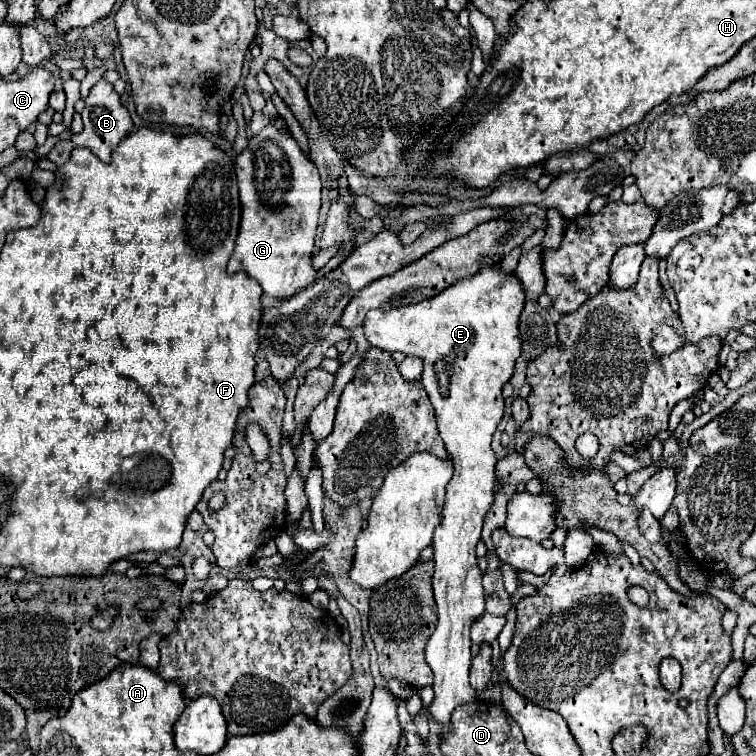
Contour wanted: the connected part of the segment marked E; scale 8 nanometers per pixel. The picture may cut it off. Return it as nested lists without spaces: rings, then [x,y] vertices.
[[[487,266],[485,270],[481,270],[481,274],[465,278],[457,282],[455,286],[449,286],[441,294],[429,300],[423,300],[419,304],[409,304],[405,308],[395,308],[389,312],[369,310],[363,322],[363,332],[371,346],[381,348],[385,352],[403,352],[407,356],[419,356],[421,360],[425,360],[425,370],[423,370],[421,380],[427,380],[423,382],[423,386],[435,408],[441,438],[455,466],[455,474],[451,482],[447,484],[443,522],[435,528],[435,534],[433,534],[433,548],[435,548],[433,592],[435,592],[439,622],[425,646],[425,660],[431,666],[433,676],[435,676],[433,680],[435,698],[429,710],[431,710],[433,720],[441,726],[449,724],[451,714],[457,706],[465,702],[473,702],[473,698],[477,698],[475,690],[469,684],[469,666],[471,666],[469,628],[471,628],[471,622],[485,612],[485,598],[483,598],[483,586],[481,586],[481,570],[475,558],[475,546],[481,540],[483,518],[489,512],[489,506],[493,504],[497,456],[491,450],[491,436],[497,430],[497,424],[505,408],[501,386],[511,378],[515,360],[521,354],[517,322],[519,322],[519,314],[523,306],[525,306],[525,292],[519,280],[513,274],[501,272],[499,266]]]

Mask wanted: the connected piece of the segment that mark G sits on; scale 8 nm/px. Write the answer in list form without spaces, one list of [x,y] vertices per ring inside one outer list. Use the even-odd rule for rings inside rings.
[[[275,122],[263,128],[249,144],[253,146],[243,150],[235,160],[241,224],[227,274],[243,270],[259,282],[263,294],[285,300],[317,280],[311,252],[321,206],[319,172],[293,136],[277,130]]]

